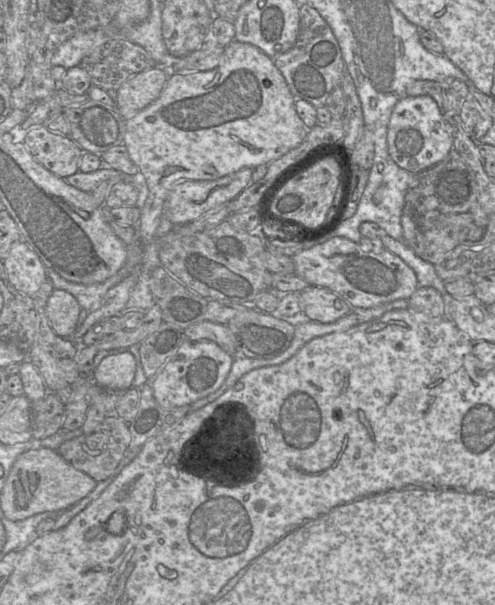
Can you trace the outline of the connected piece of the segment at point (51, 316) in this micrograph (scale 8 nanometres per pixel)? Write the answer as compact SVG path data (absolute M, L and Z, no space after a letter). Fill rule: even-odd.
M54 289L46 303L46 315L53 331L62 338L70 338L78 327L81 307L67 291Z

